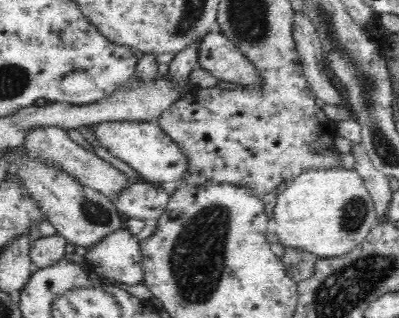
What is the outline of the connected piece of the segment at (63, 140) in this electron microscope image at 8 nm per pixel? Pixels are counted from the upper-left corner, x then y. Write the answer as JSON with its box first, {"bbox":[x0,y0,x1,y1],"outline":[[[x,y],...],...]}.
{"bbox":[23,128,135,202],"outline":[[[63,128],[32,129],[32,133],[25,139],[23,146],[28,152],[32,154],[39,153],[43,159],[59,165],[66,173],[74,176],[80,184],[102,193],[111,202],[120,195],[121,191],[135,184],[122,171],[113,167],[112,164],[107,163],[93,152],[82,148],[80,144],[74,142]]]}

